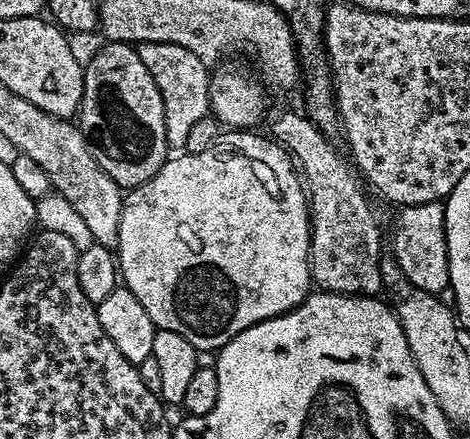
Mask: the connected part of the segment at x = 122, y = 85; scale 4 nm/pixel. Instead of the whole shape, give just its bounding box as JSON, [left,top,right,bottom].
[76,42,166,188]

